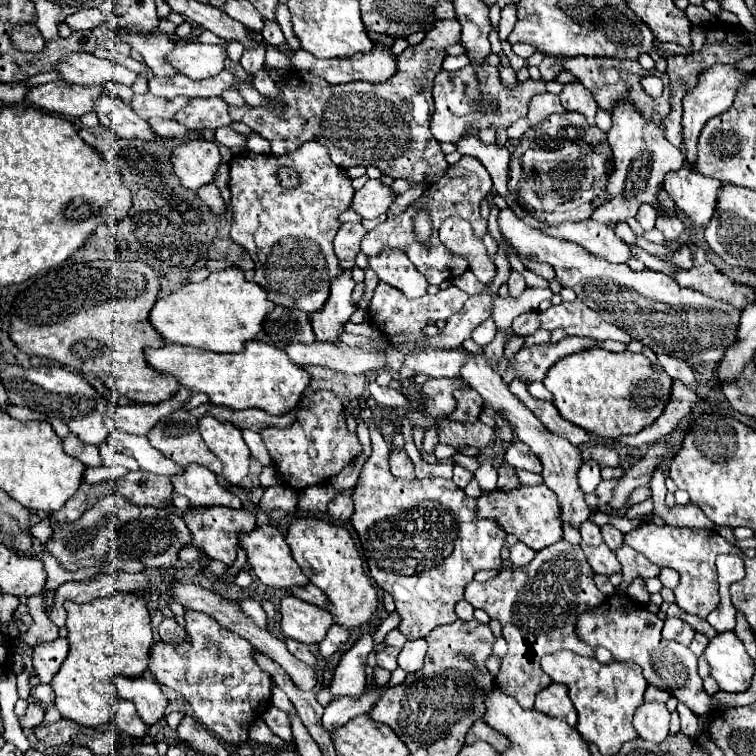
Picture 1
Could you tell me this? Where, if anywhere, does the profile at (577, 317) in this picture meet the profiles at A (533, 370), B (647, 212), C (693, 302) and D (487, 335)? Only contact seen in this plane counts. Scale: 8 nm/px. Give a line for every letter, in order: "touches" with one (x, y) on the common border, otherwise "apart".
A: touches (584, 336)
B: apart
C: touches (603, 318)
D: apart

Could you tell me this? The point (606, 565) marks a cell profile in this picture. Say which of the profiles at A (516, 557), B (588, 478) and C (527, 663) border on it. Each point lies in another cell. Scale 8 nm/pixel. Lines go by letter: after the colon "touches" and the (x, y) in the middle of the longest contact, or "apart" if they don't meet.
A: apart
B: apart
C: touches (586, 560)

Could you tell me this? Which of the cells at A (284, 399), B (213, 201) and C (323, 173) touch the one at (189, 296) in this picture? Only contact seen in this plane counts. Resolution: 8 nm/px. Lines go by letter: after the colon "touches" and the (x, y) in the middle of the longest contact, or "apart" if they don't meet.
A: touches (210, 350)
B: apart
C: touches (265, 292)

